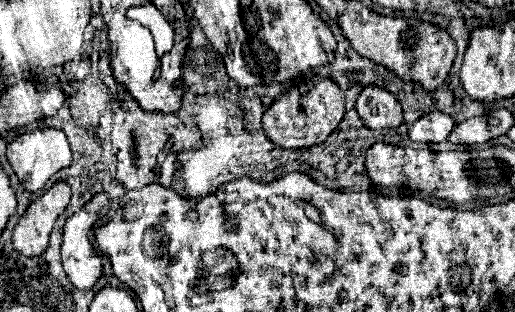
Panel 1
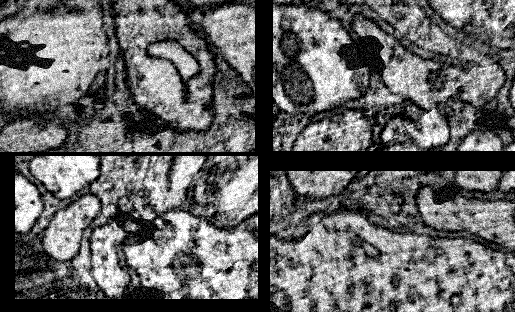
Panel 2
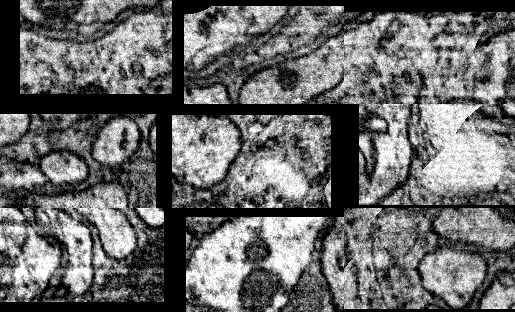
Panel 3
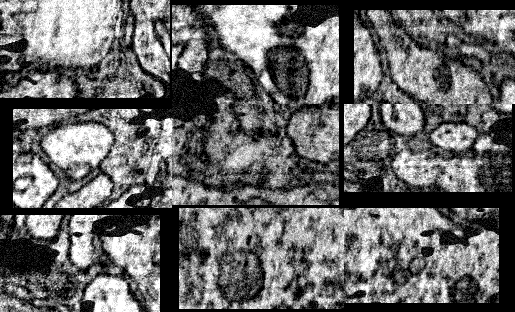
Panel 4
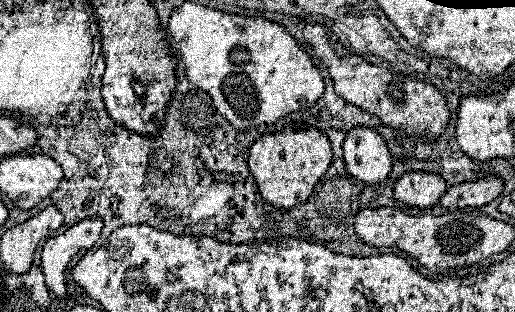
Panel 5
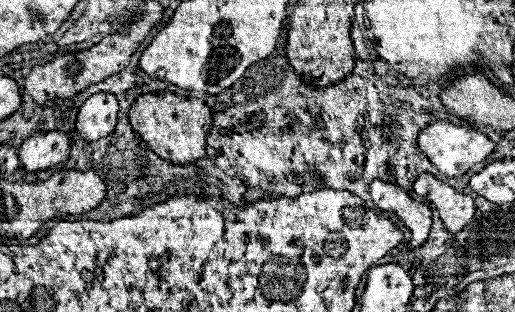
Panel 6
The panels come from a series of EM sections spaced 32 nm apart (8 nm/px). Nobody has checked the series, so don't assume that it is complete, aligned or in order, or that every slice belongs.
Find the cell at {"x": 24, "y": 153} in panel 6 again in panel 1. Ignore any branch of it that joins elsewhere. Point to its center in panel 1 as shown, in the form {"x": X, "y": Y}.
{"x": 431, "y": 129}

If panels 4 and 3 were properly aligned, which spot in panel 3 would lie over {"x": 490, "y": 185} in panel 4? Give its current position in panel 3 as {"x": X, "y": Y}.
{"x": 76, "y": 5}

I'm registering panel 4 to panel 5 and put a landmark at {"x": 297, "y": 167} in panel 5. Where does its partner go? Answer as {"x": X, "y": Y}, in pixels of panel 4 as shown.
{"x": 334, "y": 133}

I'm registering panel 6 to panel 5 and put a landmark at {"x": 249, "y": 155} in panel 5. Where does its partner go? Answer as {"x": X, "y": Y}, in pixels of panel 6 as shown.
{"x": 209, "y": 114}

